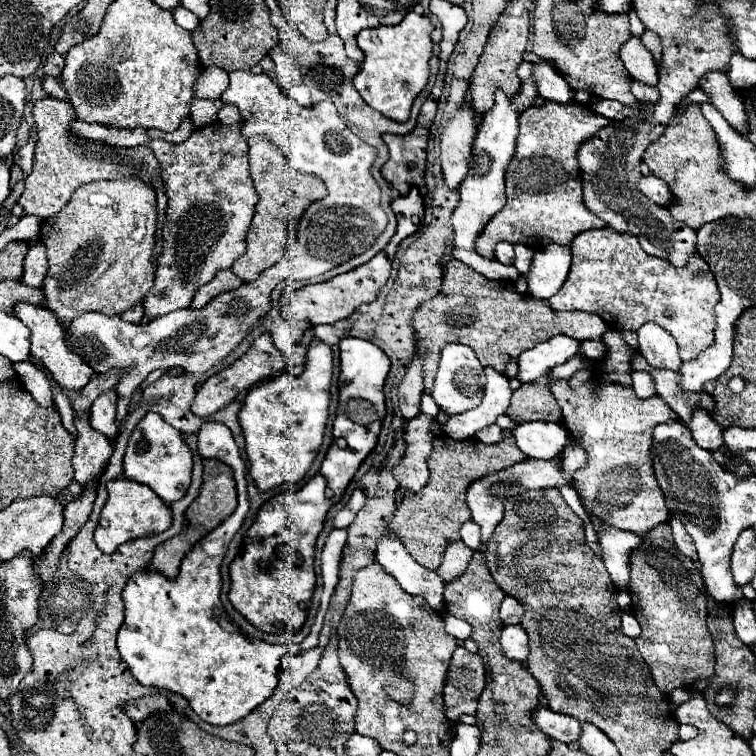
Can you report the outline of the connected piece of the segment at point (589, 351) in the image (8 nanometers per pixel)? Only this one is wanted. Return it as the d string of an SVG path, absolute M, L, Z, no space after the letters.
M596 340L596 342L582 342L580 344L580 352L582 354L586 354L590 360L598 360L600 356L602 356L602 352L604 352L604 344L600 344L600 340Z

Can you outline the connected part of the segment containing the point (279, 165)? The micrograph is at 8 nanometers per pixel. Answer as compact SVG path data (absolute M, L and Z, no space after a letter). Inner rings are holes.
M252 136L252 142L248 142L250 146L250 152L248 152L248 158L250 158L250 172L252 172L252 180L254 180L254 186L258 190L258 204L256 204L256 212L254 212L254 218L252 218L252 226L246 234L246 254L242 254L232 270L220 270L208 284L204 284L194 300L192 300L192 306L194 308L202 308L204 304L208 304L210 298L226 292L226 290L234 290L244 282L250 282L254 280L262 270L270 268L272 264L276 264L282 256L284 256L284 250L286 250L286 242L290 238L290 232L294 230L296 222L302 218L302 214L306 212L306 208L316 202L316 200L322 200L326 196L326 184L318 178L318 176L310 176L310 174L300 174L296 170L292 170L288 166L288 162L284 160L282 152L278 150L276 144L272 144L266 136Z

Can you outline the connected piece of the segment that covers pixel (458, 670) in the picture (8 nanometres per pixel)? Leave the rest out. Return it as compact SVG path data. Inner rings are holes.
M458 646L454 650L452 662L448 666L448 674L446 674L446 686L444 686L444 710L446 710L446 718L450 722L458 722L460 714L474 714L476 712L476 704L478 698L484 690L484 664L482 658L478 654L468 652L464 646Z

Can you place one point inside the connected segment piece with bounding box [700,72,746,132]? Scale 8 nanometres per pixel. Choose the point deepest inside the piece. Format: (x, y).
(723, 97)

